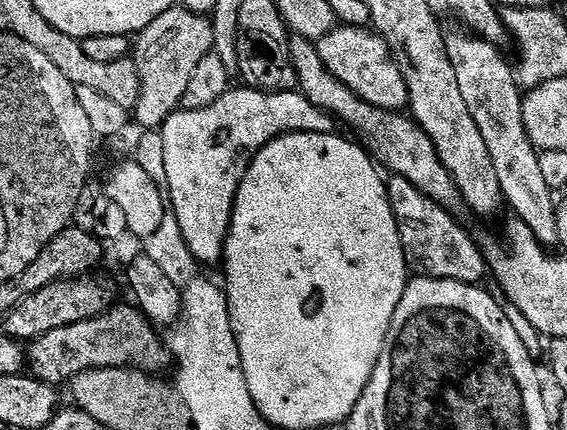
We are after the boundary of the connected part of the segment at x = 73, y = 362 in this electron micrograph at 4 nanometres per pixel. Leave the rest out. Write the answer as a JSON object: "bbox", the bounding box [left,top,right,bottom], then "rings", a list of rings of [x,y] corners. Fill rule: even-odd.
{"bbox":[26,305,170,387],"rings":[[[128,305],[109,308],[99,317],[70,323],[70,327],[58,327],[34,338],[26,349],[27,372],[53,387],[60,387],[63,381],[71,382],[87,369],[139,369],[149,375],[163,374],[160,372],[170,365],[167,346],[156,338],[157,330],[152,322],[139,309]]]}

